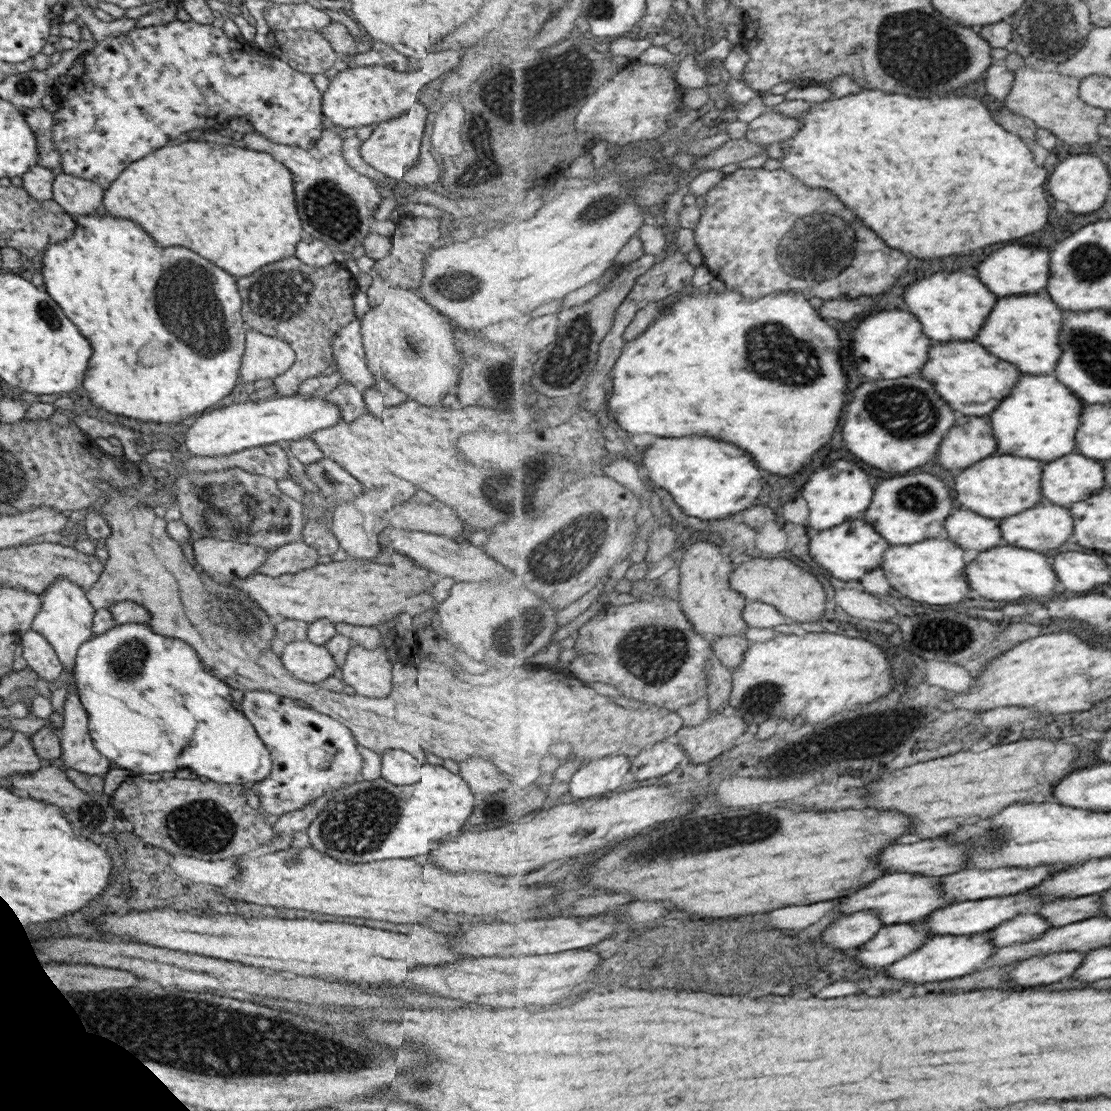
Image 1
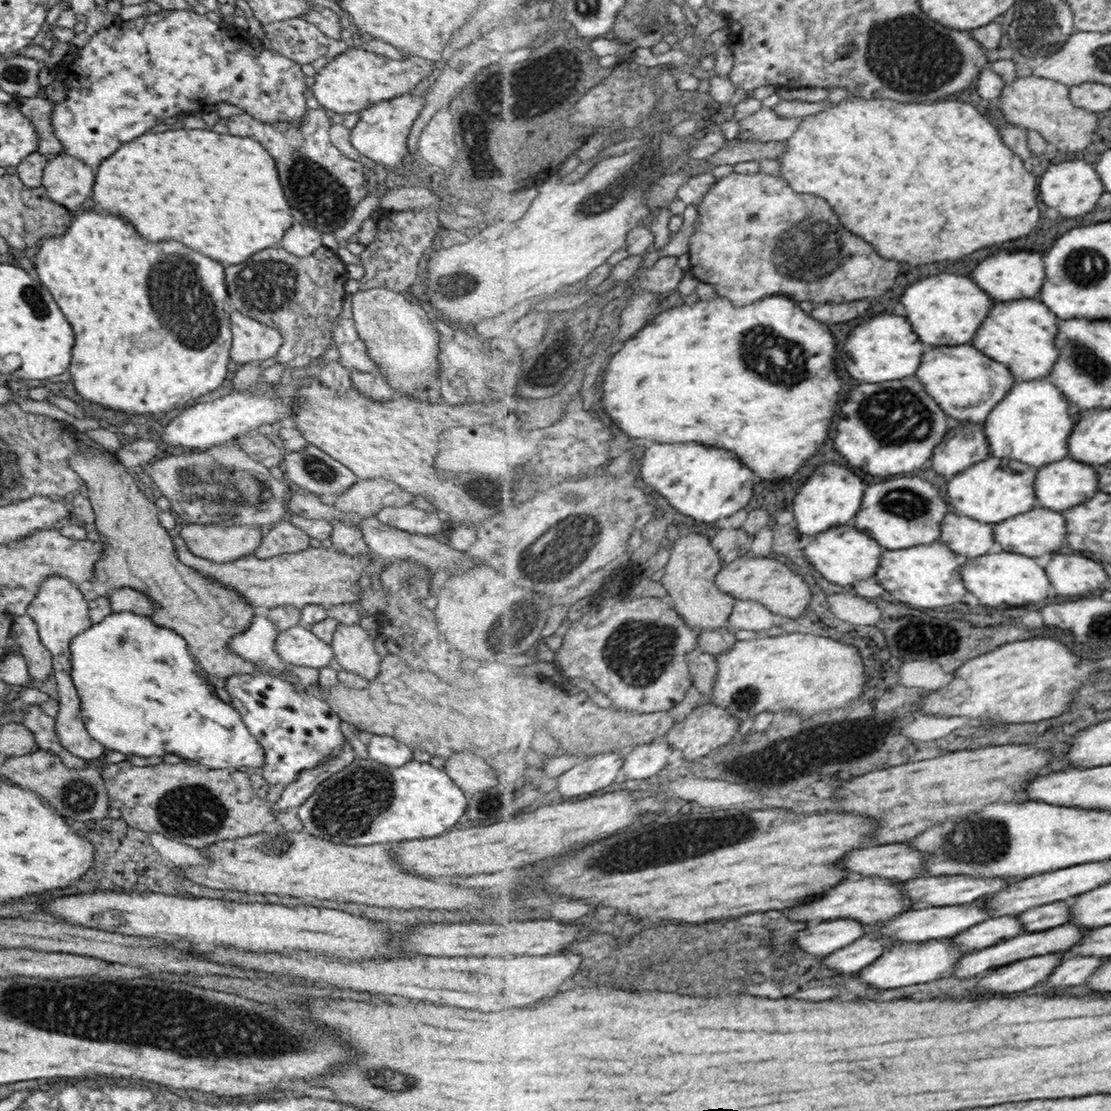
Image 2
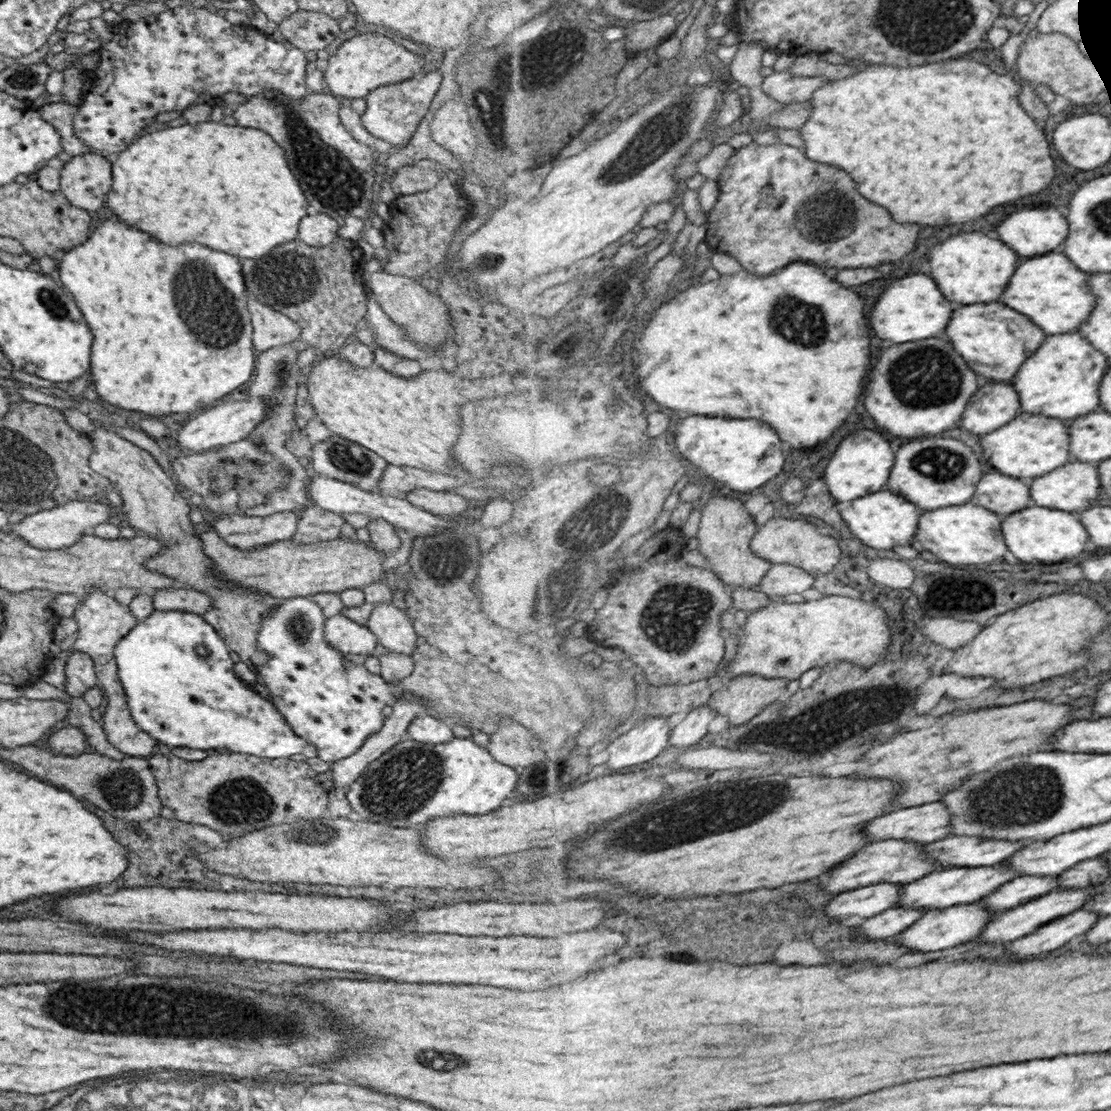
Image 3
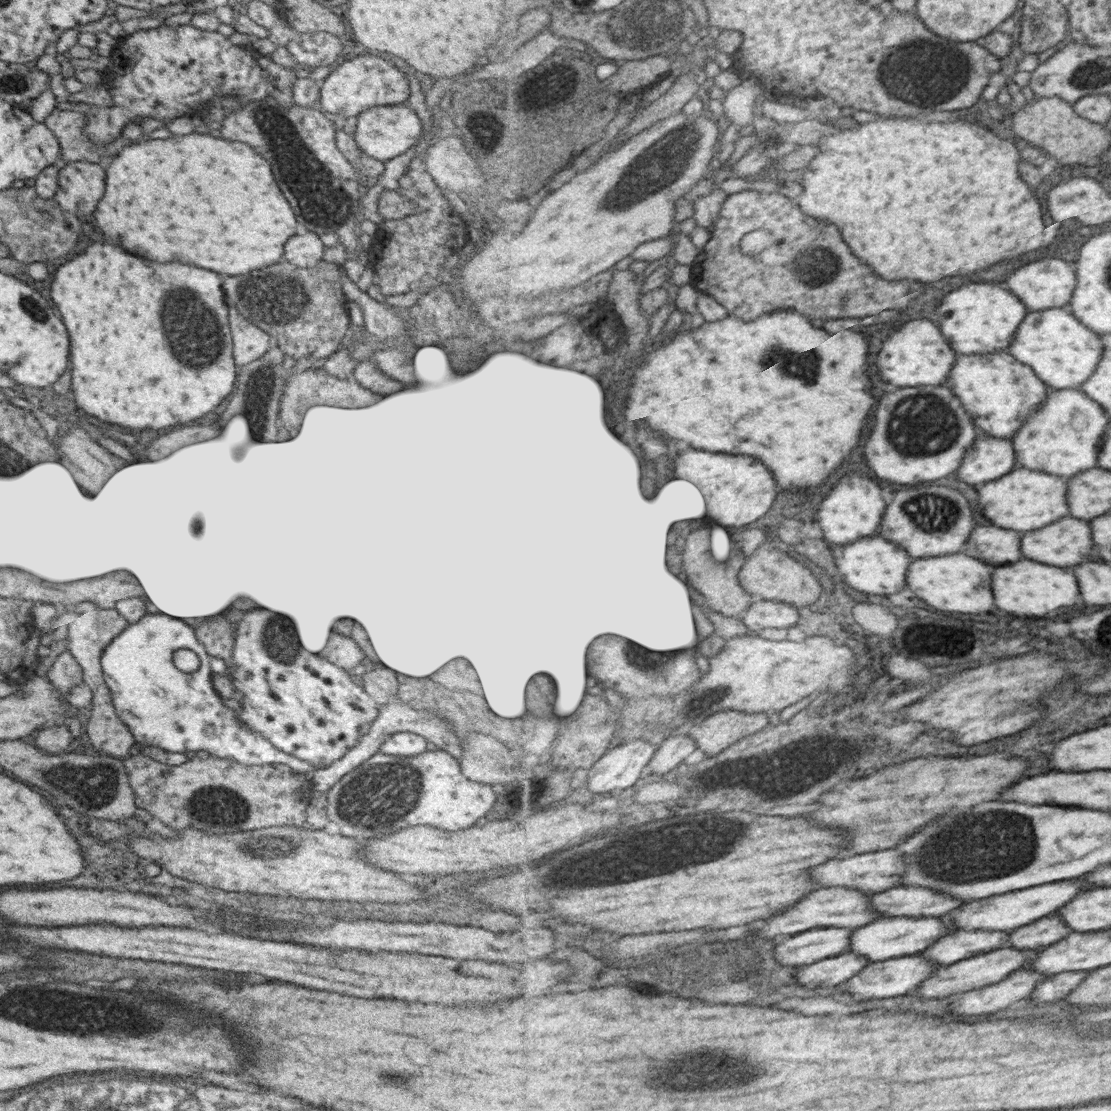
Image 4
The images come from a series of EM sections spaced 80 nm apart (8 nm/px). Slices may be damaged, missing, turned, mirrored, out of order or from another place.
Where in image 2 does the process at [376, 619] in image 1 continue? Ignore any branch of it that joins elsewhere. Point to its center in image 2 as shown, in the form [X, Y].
[326, 577]

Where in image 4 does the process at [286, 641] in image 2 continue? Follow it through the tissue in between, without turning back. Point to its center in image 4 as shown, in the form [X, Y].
[341, 650]

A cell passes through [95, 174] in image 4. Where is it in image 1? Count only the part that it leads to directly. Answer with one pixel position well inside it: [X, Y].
[76, 196]

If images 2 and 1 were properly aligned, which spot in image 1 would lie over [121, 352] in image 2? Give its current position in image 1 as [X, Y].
[132, 365]

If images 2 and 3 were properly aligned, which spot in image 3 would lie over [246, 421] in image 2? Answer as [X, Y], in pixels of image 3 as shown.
[272, 413]

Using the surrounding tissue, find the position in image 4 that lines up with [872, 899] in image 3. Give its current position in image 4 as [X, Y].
[839, 940]

